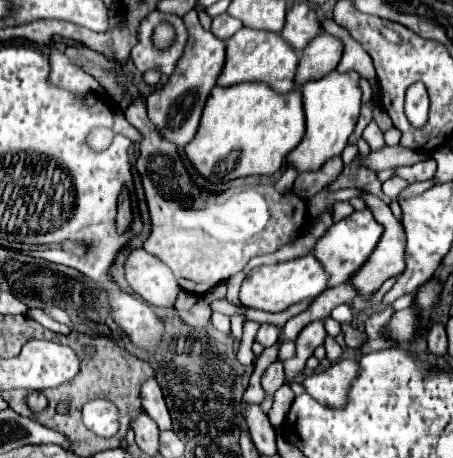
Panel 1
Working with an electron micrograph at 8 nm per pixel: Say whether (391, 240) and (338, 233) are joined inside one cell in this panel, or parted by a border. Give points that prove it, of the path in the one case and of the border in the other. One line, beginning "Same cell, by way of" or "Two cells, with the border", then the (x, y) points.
Two cells, with the border (348, 281), (370, 259), (371, 252), (375, 251), (384, 232), (384, 226), (378, 220), (375, 220), (373, 212), (368, 209)

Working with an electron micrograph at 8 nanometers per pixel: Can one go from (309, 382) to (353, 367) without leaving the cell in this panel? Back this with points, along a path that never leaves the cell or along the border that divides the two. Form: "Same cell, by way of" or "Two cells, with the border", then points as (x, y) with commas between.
Same cell, by way of (320, 380), (328, 382)

